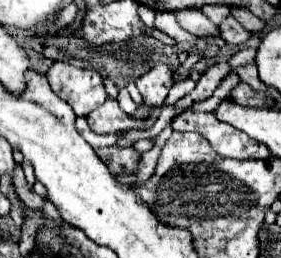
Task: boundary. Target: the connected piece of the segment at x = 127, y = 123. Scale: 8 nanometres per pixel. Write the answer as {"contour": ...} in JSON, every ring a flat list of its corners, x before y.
{"contour":[[107,99,101,107,91,111,91,115,87,115,87,121,89,121,89,127,99,135,145,127,141,119,133,119,125,111,121,111,121,107,115,99]]}

